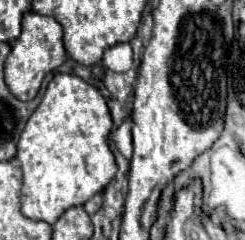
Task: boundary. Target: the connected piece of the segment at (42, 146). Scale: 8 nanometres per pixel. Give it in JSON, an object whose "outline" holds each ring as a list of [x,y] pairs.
{"outline":[[[55,74],[49,82],[45,96],[37,110],[31,114],[19,142],[17,160],[23,170],[21,188],[21,212],[31,220],[43,220],[55,224],[55,220],[71,206],[83,206],[91,196],[101,192],[117,172],[113,152],[109,150],[107,138],[111,132],[111,114],[101,92],[73,74]]]}

